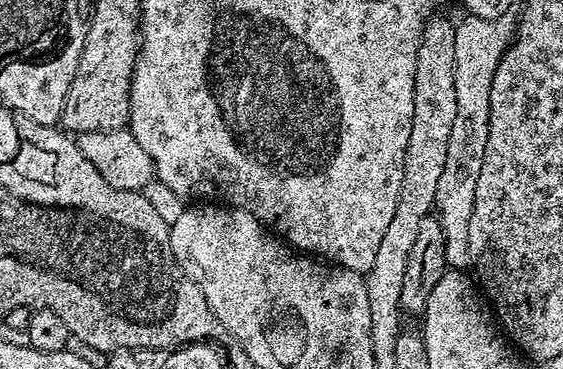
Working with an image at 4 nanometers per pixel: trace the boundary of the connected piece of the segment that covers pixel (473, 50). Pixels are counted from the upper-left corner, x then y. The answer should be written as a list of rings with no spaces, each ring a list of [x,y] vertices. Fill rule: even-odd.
[[[465,17],[465,22],[455,23],[454,36],[454,94],[457,96],[457,115],[446,144],[445,164],[439,177],[434,205],[435,217],[442,224],[444,255],[448,266],[463,271],[468,266],[466,232],[473,208],[474,184],[482,166],[484,138],[488,134],[488,97],[492,73],[505,52],[505,39],[492,38],[493,19]]]

